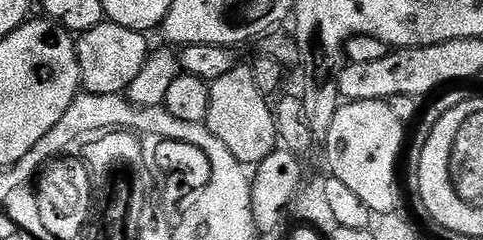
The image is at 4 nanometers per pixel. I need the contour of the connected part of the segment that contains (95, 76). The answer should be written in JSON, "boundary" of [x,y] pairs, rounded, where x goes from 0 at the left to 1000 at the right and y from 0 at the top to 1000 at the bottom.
{"boundary":[[[224,79],[188,113],[188,129],[166,142],[157,175],[168,371],[197,396],[257,392],[271,346],[280,346],[288,296],[296,296],[313,217],[308,163],[298,138],[271,129],[271,113],[246,113],[246,96]]]}

